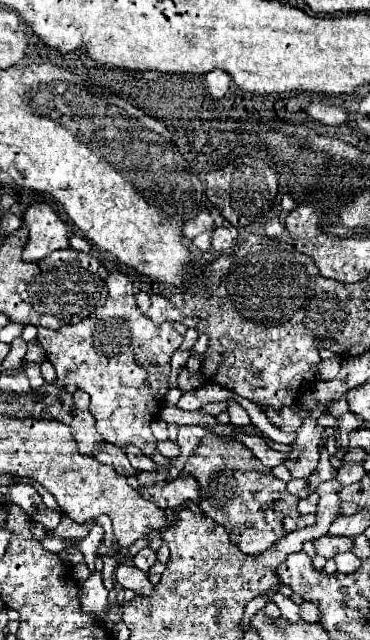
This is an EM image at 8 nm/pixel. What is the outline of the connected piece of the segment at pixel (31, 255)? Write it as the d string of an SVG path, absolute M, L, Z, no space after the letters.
M32 204L24 212L22 220L28 226L28 242L22 250L22 260L34 262L52 254L54 250L70 248L66 224L54 214L48 204Z

